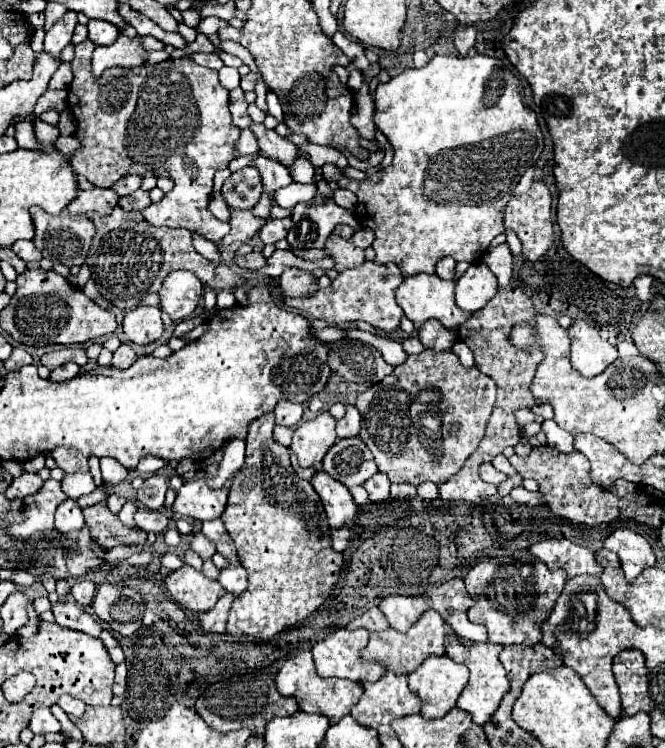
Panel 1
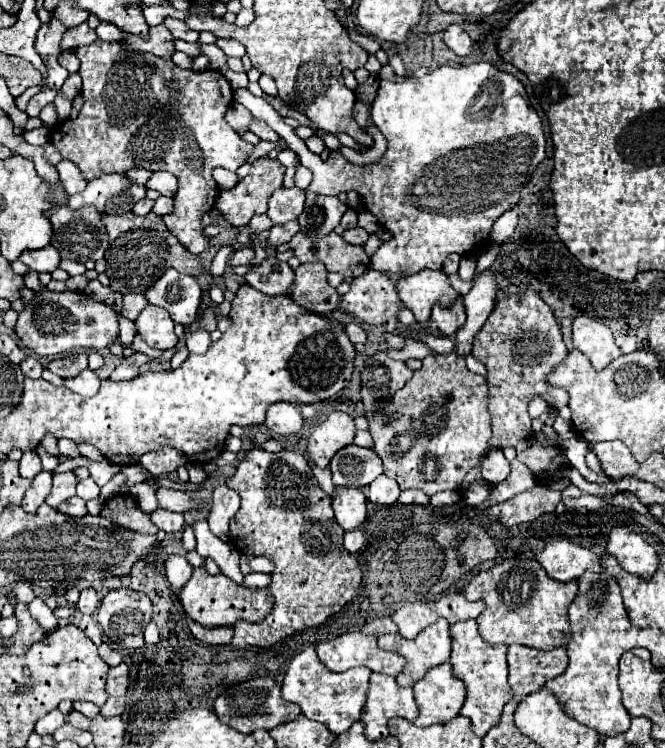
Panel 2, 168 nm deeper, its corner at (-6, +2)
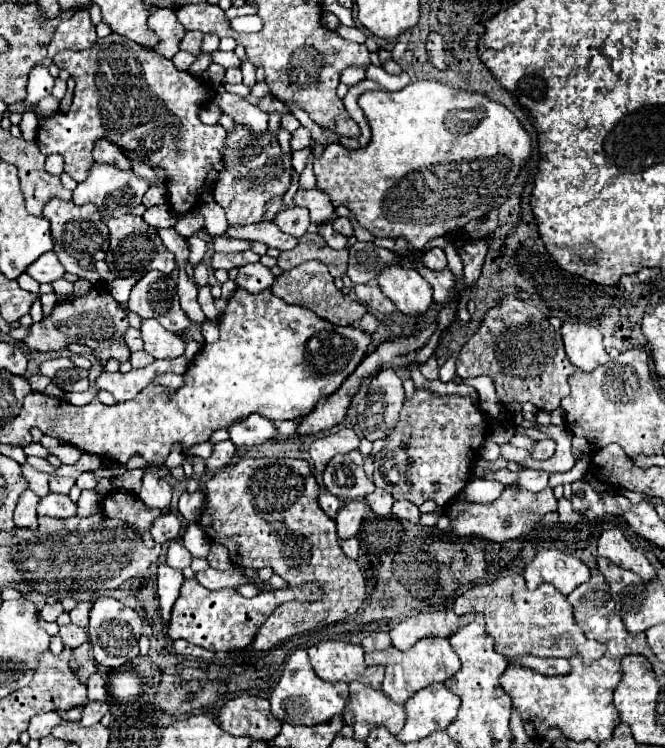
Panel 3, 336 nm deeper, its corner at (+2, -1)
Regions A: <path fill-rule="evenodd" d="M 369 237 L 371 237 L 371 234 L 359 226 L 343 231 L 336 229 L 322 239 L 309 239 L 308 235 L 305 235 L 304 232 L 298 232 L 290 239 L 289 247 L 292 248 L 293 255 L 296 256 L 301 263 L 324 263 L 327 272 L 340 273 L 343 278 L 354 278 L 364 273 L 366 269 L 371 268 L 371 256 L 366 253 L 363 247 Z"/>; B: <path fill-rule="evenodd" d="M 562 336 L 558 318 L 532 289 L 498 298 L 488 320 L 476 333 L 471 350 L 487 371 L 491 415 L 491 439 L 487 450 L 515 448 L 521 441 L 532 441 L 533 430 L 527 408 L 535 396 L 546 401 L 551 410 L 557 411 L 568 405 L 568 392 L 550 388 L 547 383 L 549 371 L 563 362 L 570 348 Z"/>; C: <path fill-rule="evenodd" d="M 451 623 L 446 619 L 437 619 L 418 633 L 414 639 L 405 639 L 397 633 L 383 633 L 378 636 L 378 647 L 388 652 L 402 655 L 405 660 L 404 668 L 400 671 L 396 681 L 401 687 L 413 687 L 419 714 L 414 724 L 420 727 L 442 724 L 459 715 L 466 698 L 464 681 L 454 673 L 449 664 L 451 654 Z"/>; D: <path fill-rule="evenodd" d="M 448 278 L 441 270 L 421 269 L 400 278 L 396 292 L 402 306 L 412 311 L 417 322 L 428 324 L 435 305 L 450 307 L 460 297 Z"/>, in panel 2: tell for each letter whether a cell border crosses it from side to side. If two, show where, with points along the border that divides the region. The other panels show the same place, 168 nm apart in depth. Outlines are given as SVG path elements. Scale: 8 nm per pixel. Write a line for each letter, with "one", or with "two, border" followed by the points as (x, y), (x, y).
A: two, border (340, 231), (340, 234), (348, 242), (362, 246)
B: one
C: two, border (448, 662), (444, 661), (433, 666), (413, 686)
D: one

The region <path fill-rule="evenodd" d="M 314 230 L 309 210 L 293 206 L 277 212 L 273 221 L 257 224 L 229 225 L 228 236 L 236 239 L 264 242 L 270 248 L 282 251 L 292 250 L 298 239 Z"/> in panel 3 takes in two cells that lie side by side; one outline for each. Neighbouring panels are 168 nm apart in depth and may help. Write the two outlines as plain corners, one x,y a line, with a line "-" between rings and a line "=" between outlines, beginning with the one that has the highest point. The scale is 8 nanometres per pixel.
296,205
277,212
273,221
285,234
291,234
296,239
303,238
304,234
314,230
309,210
=
260,221
257,224
229,225
228,236
236,239
264,242
270,248
282,251
292,250
298,244
298,239
291,234
285,234
274,221

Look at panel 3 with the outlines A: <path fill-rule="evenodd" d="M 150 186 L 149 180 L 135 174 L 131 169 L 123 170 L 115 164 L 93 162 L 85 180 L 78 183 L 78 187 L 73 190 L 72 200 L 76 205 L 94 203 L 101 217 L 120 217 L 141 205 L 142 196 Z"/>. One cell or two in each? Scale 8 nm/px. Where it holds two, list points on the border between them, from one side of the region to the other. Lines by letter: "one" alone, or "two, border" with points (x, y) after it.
A: one

